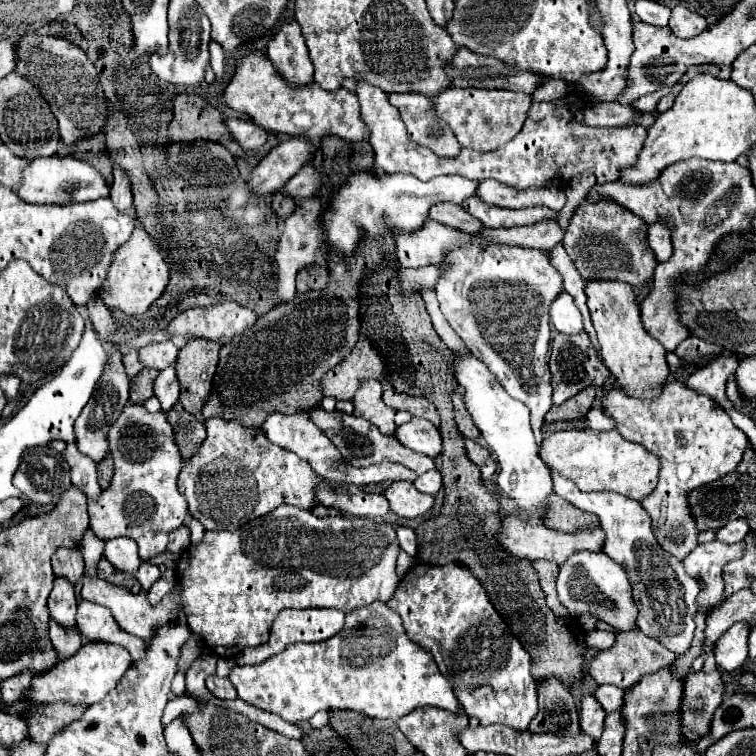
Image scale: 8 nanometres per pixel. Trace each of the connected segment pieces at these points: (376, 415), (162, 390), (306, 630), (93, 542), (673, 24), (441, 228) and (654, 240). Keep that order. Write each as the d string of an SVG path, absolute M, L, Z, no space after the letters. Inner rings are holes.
M376 380L362 382L352 402L354 402L354 416L366 418L374 426L378 426L382 434L392 436L396 432L398 428L394 422L396 410L382 402L382 386Z
M168 366L158 374L154 382L154 396L160 400L162 412L168 412L178 402L178 394L180 394L180 386L176 380L176 370L174 366Z
M286 608L282 610L272 624L272 632L270 632L270 640L266 644L254 646L254 648L244 648L240 652L240 656L236 658L236 664L260 664L264 660L268 660L270 656L282 652L288 644L292 642L320 642L320 640L328 640L334 634L338 634L344 626L344 612L342 610L330 610L330 608L308 608L308 610L294 610L294 608Z
M90 528L84 532L82 540L80 540L80 552L84 556L84 562L86 562L86 576L88 578L98 578L96 574L96 568L98 568L98 560L102 558L102 552L104 552L104 540L98 540L98 536L94 536L94 532L90 532Z
M676 6L676 8L672 8L668 28L680 38L694 38L708 28L708 22L706 22L704 16L700 16L696 12L690 12L684 6Z
M432 220L418 232L394 232L394 240L400 264L406 268L422 268L428 264L440 264L442 252L446 252L446 248L470 244L474 234L464 234Z
M650 224L648 226L648 242L650 248L656 254L658 262L666 262L672 256L672 238L670 238L670 230L666 228L666 224Z

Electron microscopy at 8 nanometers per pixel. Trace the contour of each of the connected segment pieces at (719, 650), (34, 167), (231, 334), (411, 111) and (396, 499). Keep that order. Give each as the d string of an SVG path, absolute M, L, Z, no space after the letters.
M734 624L720 636L720 640L714 644L714 656L716 664L724 672L740 670L742 664L748 658L748 632L750 624Z
M48 156L34 158L32 164L24 172L24 180L20 188L14 192L26 200L36 204L68 204L68 202L90 202L96 198L108 198L110 186L104 182L98 170L92 164L78 160L74 156Z
M226 300L208 308L192 308L178 314L166 328L172 336L192 334L218 344L230 344L240 336L250 324L254 324L258 314L250 308L240 306L234 300Z
M392 92L388 94L388 100L400 110L408 136L416 144L428 146L438 156L458 156L460 144L450 126L438 122L428 96L422 96L420 92Z
M392 482L384 496L390 502L390 510L402 518L416 518L426 514L434 506L434 498L416 490L412 482Z

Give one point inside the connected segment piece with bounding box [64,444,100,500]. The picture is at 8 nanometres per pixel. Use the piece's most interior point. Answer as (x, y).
(83, 472)

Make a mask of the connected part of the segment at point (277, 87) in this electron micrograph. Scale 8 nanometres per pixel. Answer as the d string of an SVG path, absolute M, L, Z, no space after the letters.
M248 52L236 64L236 74L224 92L224 104L232 110L246 112L256 124L272 132L306 136L314 142L326 134L336 134L344 140L368 140L368 128L360 118L360 106L354 92L346 88L326 92L318 84L290 88L274 70L272 62L260 52Z

